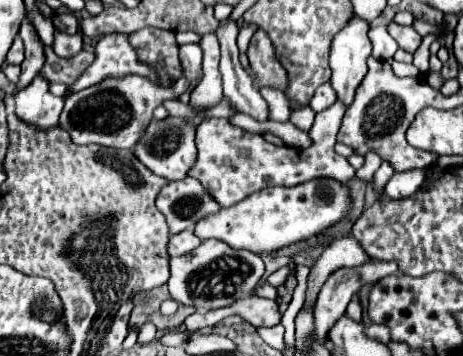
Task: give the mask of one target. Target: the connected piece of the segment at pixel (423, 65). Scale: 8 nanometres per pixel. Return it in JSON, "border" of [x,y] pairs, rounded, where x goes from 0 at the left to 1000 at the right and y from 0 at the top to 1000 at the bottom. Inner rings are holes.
{"border":[[[942,96],[916,101],[903,146],[894,146],[894,185],[898,185],[911,208],[924,202],[924,157],[929,157],[929,152],[924,152],[924,135],[929,135],[929,124],[933,124],[937,112],[942,112]]]}

